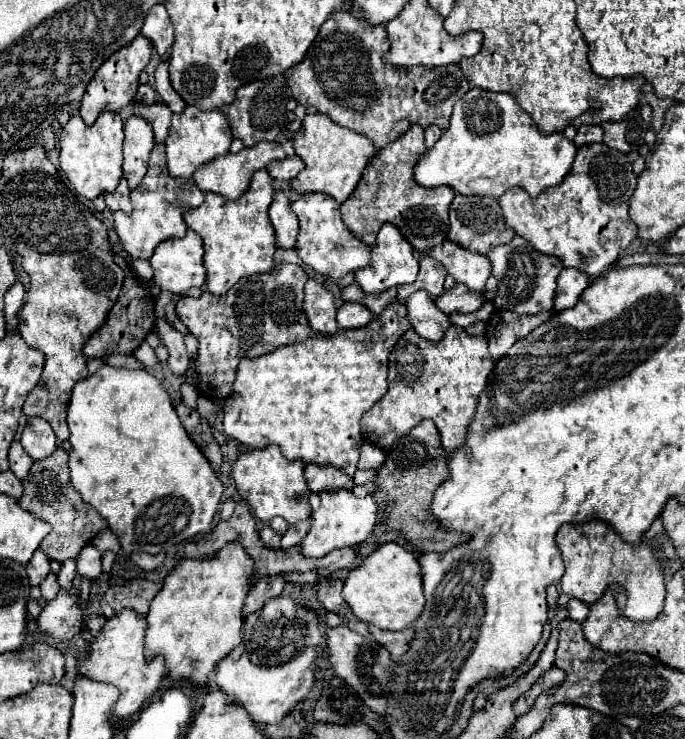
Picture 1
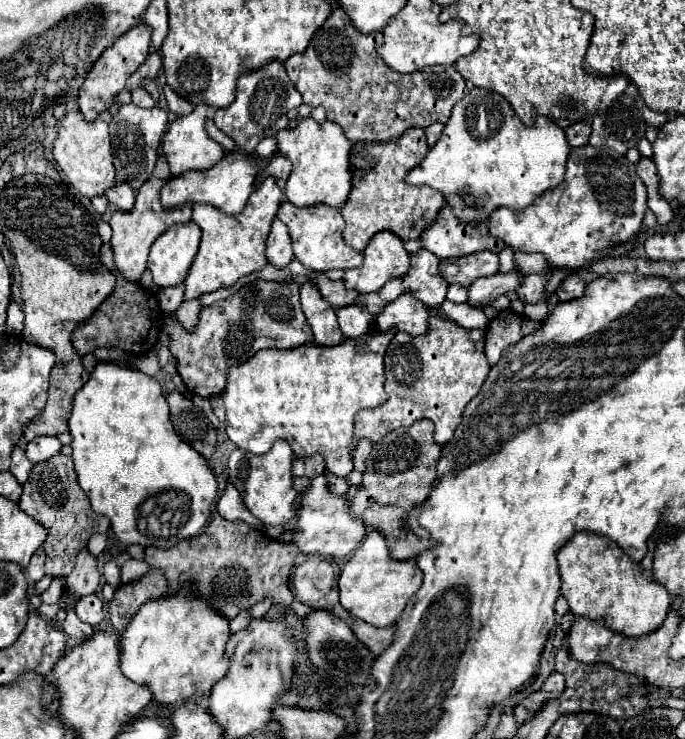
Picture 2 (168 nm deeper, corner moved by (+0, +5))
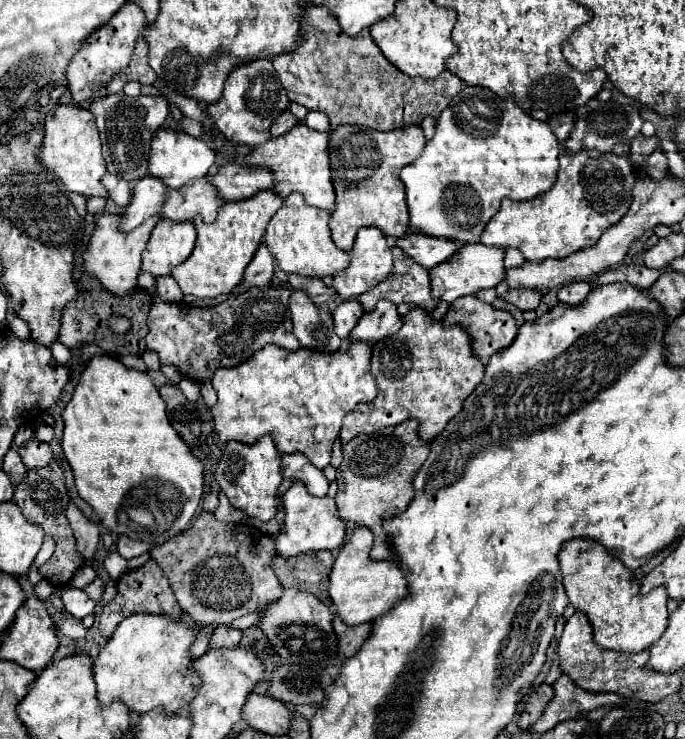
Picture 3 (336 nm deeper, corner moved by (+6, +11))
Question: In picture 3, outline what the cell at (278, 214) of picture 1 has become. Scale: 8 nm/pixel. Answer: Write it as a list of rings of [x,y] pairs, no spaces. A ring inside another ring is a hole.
[[[261,242],[259,250],[255,252],[251,264],[245,268],[245,276],[241,280],[241,284],[237,286],[235,294],[241,294],[253,286],[269,286],[271,284],[271,278],[273,278],[273,272],[275,272],[275,256],[267,250],[267,244]]]

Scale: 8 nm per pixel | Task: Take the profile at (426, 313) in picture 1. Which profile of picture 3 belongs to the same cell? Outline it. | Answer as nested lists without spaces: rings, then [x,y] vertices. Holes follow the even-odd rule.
[[[379,300],[375,310],[365,312],[355,326],[355,332],[351,332],[349,342],[363,340],[369,344],[375,344],[377,340],[395,334],[403,326],[403,318],[397,312],[397,306],[391,300]]]

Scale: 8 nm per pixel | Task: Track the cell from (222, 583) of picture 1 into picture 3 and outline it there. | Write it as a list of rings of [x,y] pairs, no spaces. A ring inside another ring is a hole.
[[[131,614],[113,632],[105,648],[93,660],[97,698],[103,706],[121,700],[135,712],[149,712],[161,706],[169,716],[187,706],[201,678],[193,670],[191,646],[205,626],[197,622],[173,620],[165,614]]]

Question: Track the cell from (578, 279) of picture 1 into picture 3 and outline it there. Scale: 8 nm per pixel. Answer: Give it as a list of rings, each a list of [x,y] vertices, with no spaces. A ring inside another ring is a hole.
[[[571,282],[571,284],[559,288],[557,298],[563,304],[581,304],[587,298],[589,290],[591,290],[589,282]]]

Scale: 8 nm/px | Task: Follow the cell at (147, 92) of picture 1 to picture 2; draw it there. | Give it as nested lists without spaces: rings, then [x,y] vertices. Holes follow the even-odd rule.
[[[145,88],[131,90],[131,100],[133,100],[137,106],[141,106],[141,108],[151,108],[151,106],[155,106],[151,94],[149,94]]]

